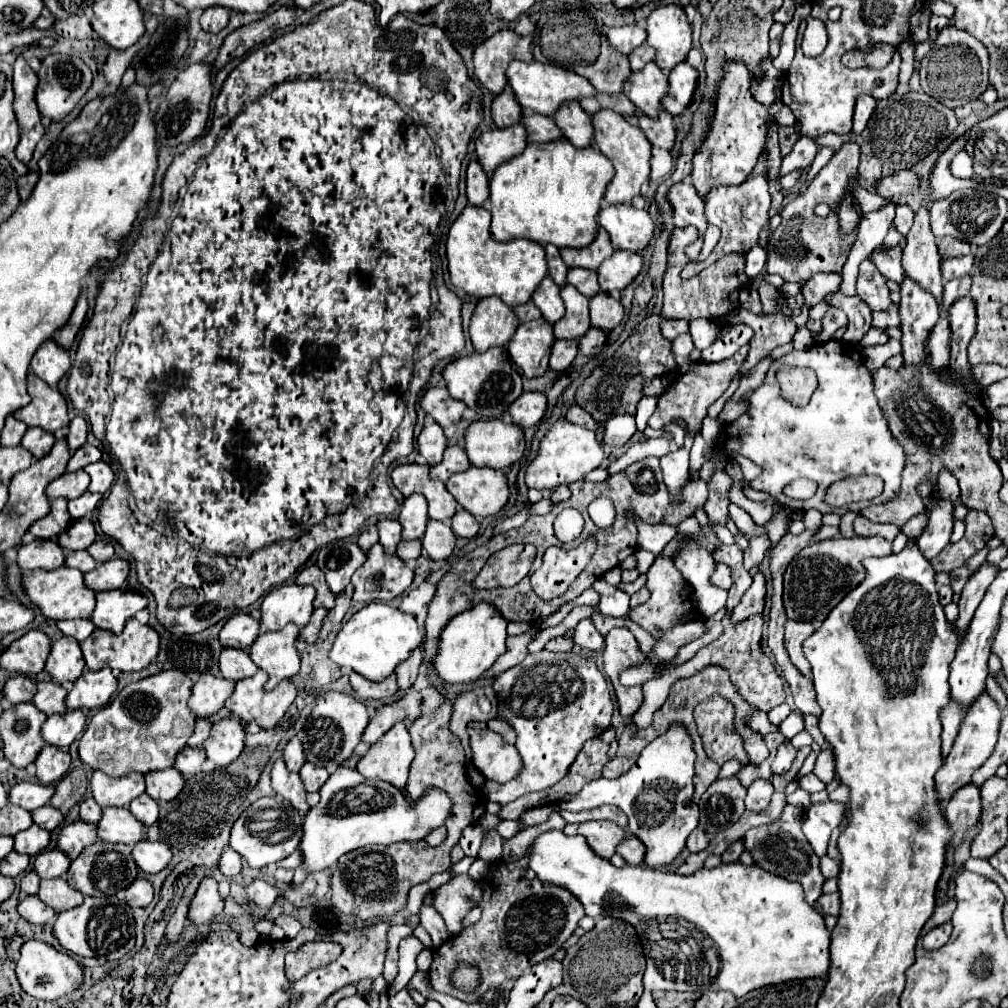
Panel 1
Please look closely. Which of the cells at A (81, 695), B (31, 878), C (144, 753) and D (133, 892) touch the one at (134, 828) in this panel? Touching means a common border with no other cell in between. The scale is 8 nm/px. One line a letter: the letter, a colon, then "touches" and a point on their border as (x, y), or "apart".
A: apart
B: apart
C: apart
D: apart

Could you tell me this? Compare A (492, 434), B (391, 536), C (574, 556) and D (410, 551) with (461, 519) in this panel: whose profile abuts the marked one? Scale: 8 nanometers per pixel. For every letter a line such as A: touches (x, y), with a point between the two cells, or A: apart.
A: apart
B: apart
C: apart
D: apart

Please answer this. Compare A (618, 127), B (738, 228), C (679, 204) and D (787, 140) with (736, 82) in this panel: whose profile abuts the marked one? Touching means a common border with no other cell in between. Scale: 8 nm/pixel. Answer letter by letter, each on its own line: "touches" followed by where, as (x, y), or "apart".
A: apart
B: touches (738, 183)
C: touches (693, 187)
D: touches (784, 123)

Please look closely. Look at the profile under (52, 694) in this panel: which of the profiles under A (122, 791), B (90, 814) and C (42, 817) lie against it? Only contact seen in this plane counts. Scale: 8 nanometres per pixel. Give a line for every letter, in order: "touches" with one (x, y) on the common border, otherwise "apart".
A: apart
B: apart
C: apart

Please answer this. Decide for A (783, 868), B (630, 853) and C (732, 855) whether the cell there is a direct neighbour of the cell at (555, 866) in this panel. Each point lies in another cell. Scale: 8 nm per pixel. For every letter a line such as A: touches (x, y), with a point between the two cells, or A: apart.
A: touches (788, 880)
B: touches (633, 864)
C: touches (730, 862)

